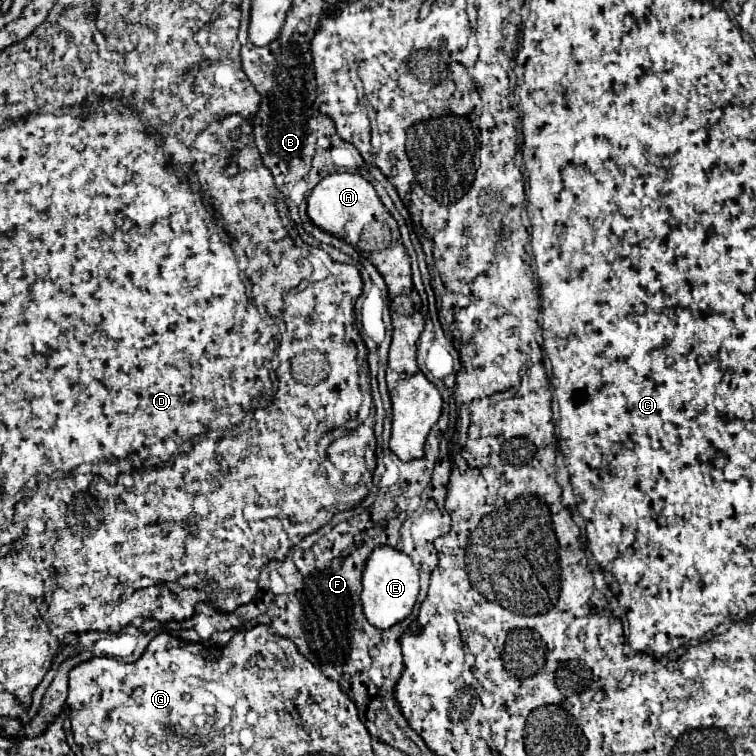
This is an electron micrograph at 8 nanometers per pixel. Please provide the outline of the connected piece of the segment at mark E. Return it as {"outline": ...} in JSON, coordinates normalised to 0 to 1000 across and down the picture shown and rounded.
{"outline":[[[497,725],[479,759],[479,804],[487,817],[487,823],[503,833],[513,833],[542,815],[550,791],[553,791],[553,754],[548,751],[545,741],[521,725]]]}

